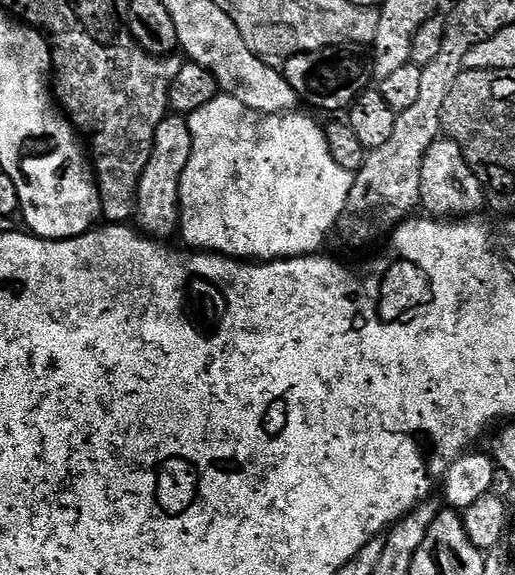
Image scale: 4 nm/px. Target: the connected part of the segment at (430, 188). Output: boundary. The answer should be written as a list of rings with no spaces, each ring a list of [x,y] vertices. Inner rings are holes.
[[[440,137],[430,146],[428,153],[424,153],[424,165],[420,165],[418,201],[427,216],[443,221],[462,221],[481,212],[478,210],[484,207],[486,195],[456,141]]]

